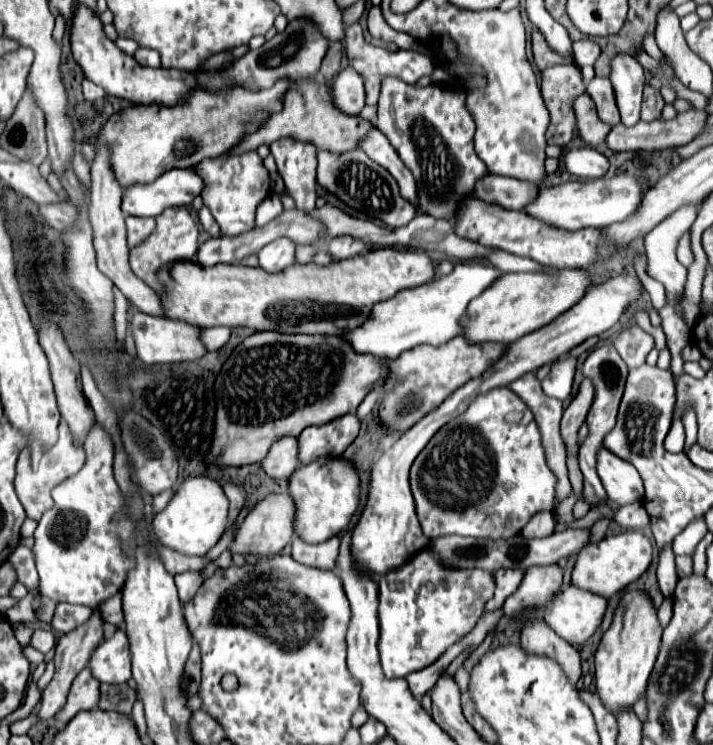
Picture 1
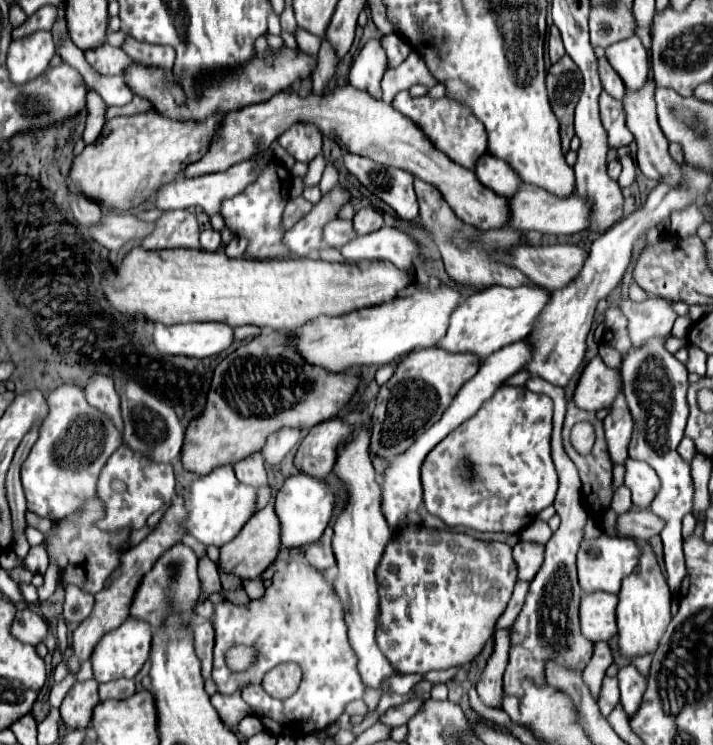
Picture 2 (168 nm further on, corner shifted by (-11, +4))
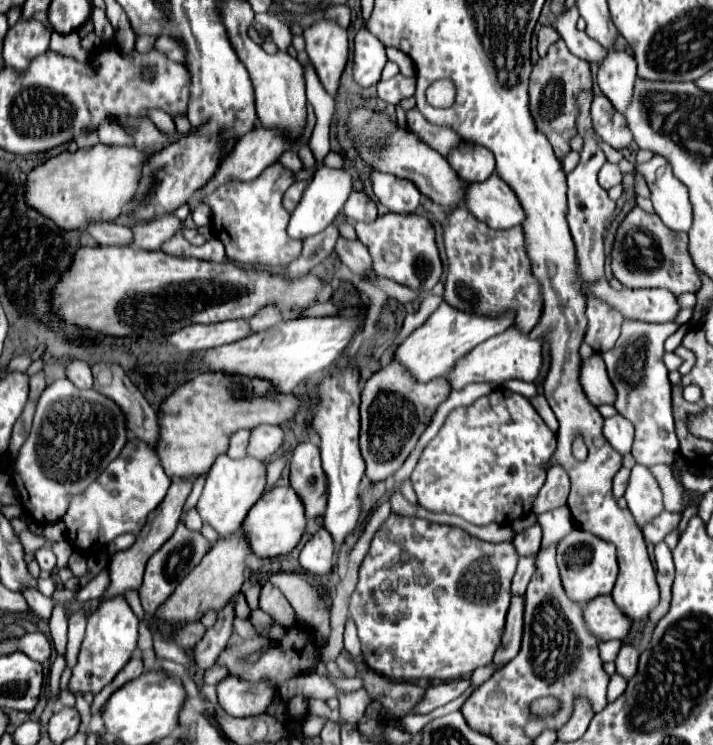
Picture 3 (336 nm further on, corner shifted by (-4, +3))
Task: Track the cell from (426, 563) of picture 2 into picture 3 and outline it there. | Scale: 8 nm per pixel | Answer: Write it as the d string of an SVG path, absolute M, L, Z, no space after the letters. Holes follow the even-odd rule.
M390 512L390 516L382 522L382 526L376 530L376 534L372 538L370 550L360 564L358 586L350 598L350 616L356 622L358 638L362 644L362 656L364 656L368 668L374 670L376 674L382 674L388 678L454 680L454 678L462 678L466 674L472 674L480 666L488 666L492 662L492 654L496 654L496 646L500 646L500 634L504 634L504 618L506 618L510 598L512 598L510 584L512 584L512 576L516 572L516 564L518 564L518 554L516 554L516 548L512 546L512 542L490 544L490 542L484 542L484 540L470 536L462 528L448 526L448 524L428 524L420 518L410 518L398 526L398 516L394 512Z

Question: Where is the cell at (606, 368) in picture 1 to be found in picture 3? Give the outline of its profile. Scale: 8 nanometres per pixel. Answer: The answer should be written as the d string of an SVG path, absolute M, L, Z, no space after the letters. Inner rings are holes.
M620 414L604 420L604 436L620 454L628 454L634 440L634 426Z

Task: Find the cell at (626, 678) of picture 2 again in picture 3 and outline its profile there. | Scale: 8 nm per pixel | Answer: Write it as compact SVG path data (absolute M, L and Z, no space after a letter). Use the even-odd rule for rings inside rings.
M622 644L618 658L616 658L616 672L622 674L626 680L630 680L636 674L638 658L640 658L640 654L632 644Z

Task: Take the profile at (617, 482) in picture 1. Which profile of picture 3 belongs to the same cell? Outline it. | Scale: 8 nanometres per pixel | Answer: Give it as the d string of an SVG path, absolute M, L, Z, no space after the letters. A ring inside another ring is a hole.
M640 464L632 468L630 484L624 498L628 502L628 510L632 512L640 528L652 522L652 518L656 518L664 510L662 492L658 488L656 478L650 474L646 466L640 466Z

